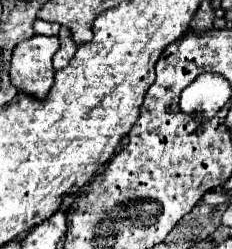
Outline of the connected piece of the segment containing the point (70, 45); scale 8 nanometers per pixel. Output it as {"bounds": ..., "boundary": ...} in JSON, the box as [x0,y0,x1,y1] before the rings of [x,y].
{"bounds":[54,27,78,69],"boundary":[[[60,27],[58,37],[60,37],[60,49],[54,55],[54,69],[62,69],[64,65],[68,65],[78,49],[76,41],[72,39],[72,31],[68,27]]]}

